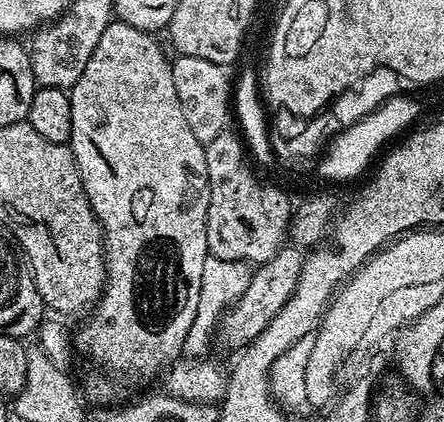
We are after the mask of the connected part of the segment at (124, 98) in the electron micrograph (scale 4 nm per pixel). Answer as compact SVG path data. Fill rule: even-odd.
M118 20L112 21L111 26L105 28L105 32L101 32L101 40L97 40L97 48L93 48L93 56L89 56L89 64L85 64L85 72L81 72L77 84L69 90L73 108L73 128L69 145L83 181L85 196L97 216L99 227L103 230L103 249L107 263L103 293L90 311L86 319L88 322L80 328L79 338L77 334L77 350L87 357L88 364L99 373L95 378L95 390L103 398L113 397L115 386L143 386L146 382L153 381L155 374L162 375L183 354L189 324L193 324L193 316L197 316L197 300L201 296L201 271L205 269L205 260L209 256L207 249L209 184L205 146L193 136L185 122L171 75L172 63L163 55L159 40L154 34L147 34ZM103 374L111 374L112 383Z

